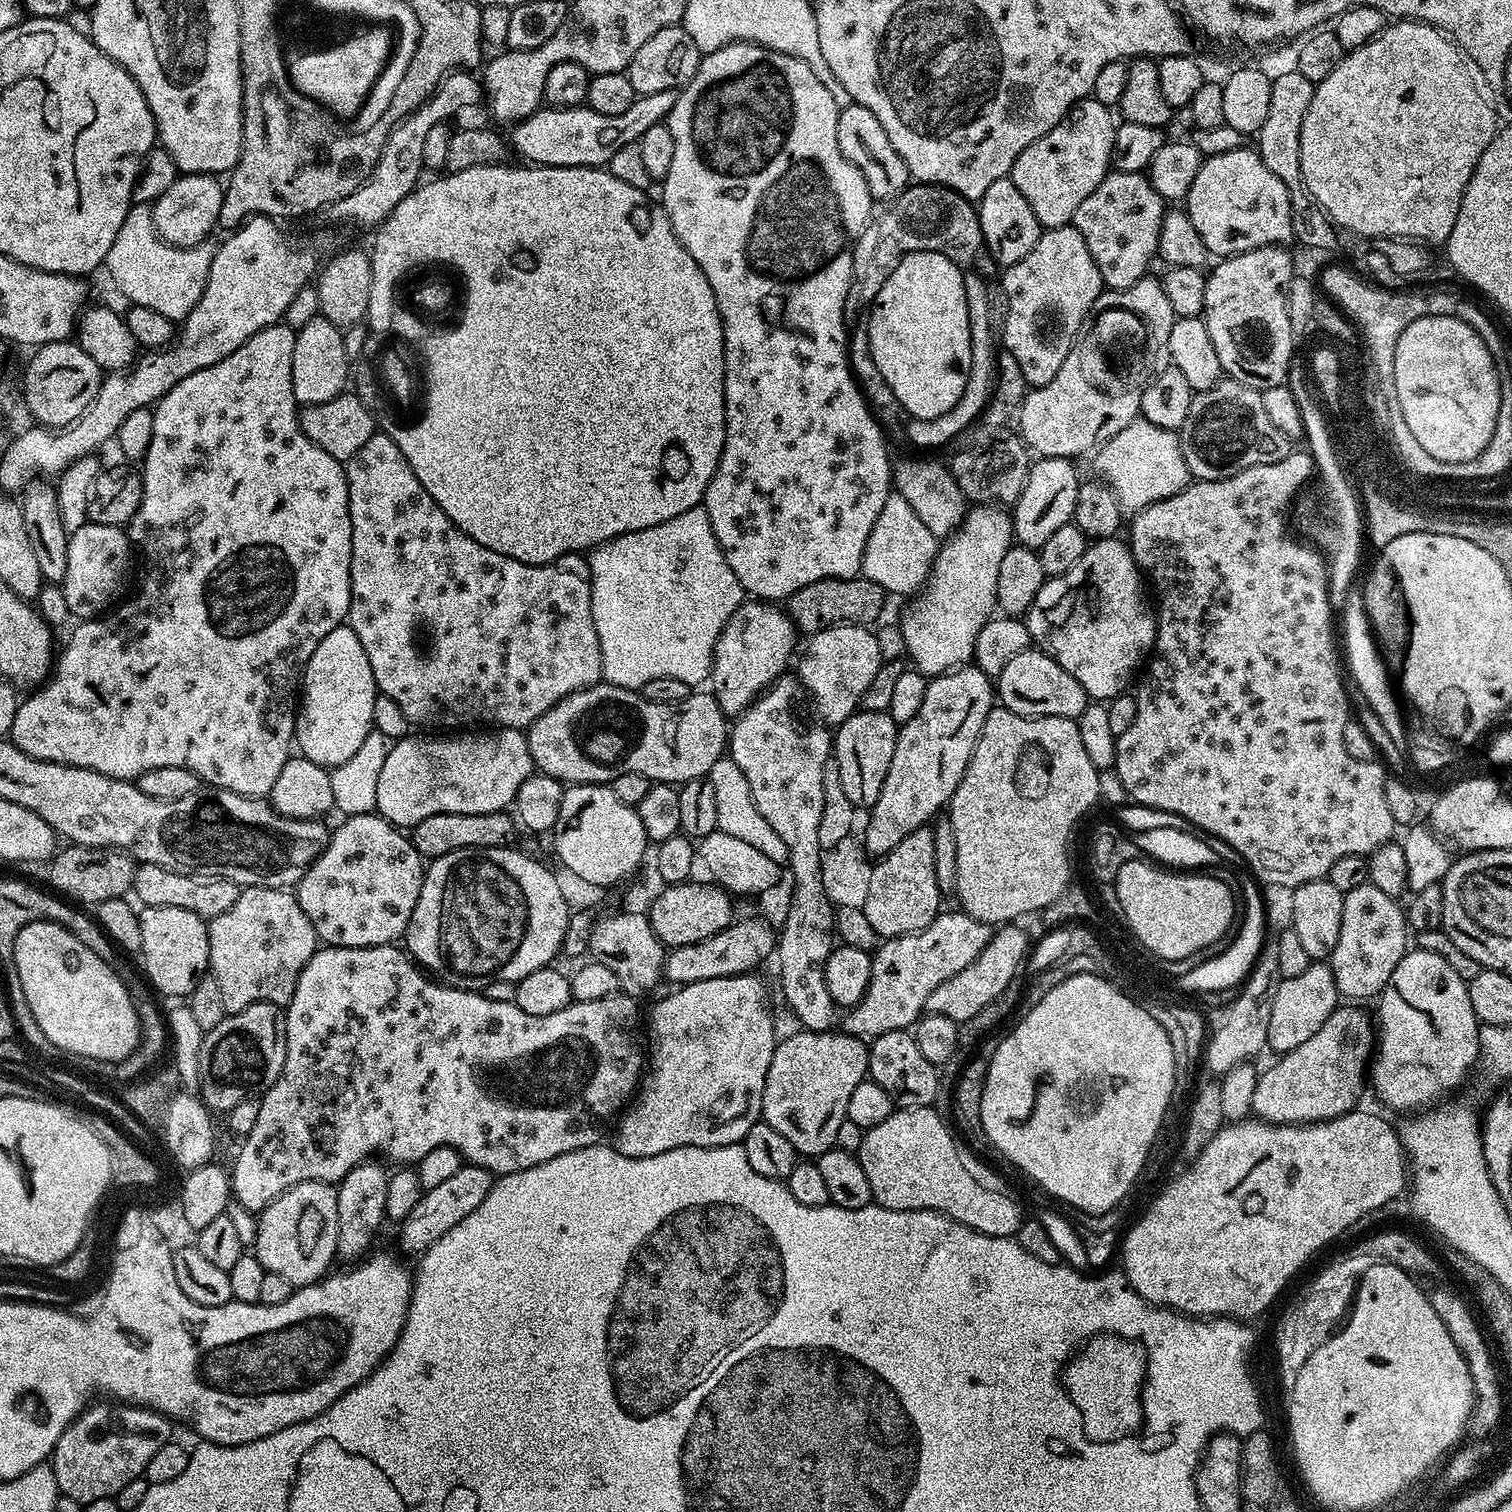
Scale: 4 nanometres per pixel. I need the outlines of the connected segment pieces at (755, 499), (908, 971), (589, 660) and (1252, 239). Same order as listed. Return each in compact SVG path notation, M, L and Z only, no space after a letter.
M737 42L709 52L701 59L700 69L696 71L692 81L677 95L674 102L674 110L670 110L666 121L670 135L674 138L674 162L670 162L670 174L666 174L666 178L662 181L662 188L664 188L662 207L664 213L668 216L668 221L678 238L678 242L682 242L682 246L688 251L690 258L694 258L694 262L698 262L702 274L706 274L706 282L710 282L710 290L714 290L714 298L720 311L720 321L724 327L724 413L726 414L726 438L724 439L722 458L718 462L714 478L710 482L710 486L706 486L702 507L710 518L710 526L714 530L714 538L718 538L718 546L722 550L730 570L734 570L734 578L738 578L738 582L744 587L744 591L749 597L765 602L784 602L787 601L789 596L792 596L798 590L802 590L802 586L810 586L819 580L828 580L831 576L847 578L859 573L864 551L866 550L866 538L870 538L870 530L874 530L874 522L878 522L878 514L882 514L882 506L886 506L886 498L894 488L894 464L892 460L888 461L888 448L884 445L884 432L880 429L881 421L873 415L872 409L869 408L860 386L857 384L855 376L853 376L852 367L849 364L849 337L846 335L846 328L844 332L844 327L846 327L844 319L846 294L850 290L850 282L852 281L852 245L860 241L861 236L864 235L869 227L870 221L873 219L872 207L874 207L874 201L870 190L866 186L866 178L844 157L842 150L838 150L839 113L840 107L834 102L834 98L830 98L830 90L825 84L818 82L814 70L810 70L810 66L806 62L802 62L790 54L782 54L769 48L763 48L761 44Z
M963 910L955 911L941 911L921 932L885 939L881 943L884 945L871 953L872 969L866 994L843 1013L843 1031L850 1036L875 1038L911 1029L924 1012L926 998L930 998L946 978L954 978L958 970L966 970L966 966L986 950L993 925L980 923Z
M377 430L370 438L370 442L366 442L366 446L362 446L362 450L358 450L358 454L354 454L346 462L346 471L348 473L348 509L350 510L350 526L352 527L352 557L350 558L352 601L348 607L346 624L347 627L354 630L354 634L358 634L358 642L362 642L362 646L366 649L366 658L370 658L370 670L374 670L377 689L383 695L394 698L394 702L398 702L398 707L402 709L402 714L406 714L409 725L421 724L424 730L460 730L465 727L463 724L484 724L480 726L527 730L542 714L546 714L546 710L550 710L550 706L554 706L562 698L583 688L588 688L591 684L601 683L604 671L602 670L602 650L598 642L598 630L594 626L594 618L592 617L592 571L583 555L560 556L551 564L523 564L514 558L506 558L506 554L486 550L486 546L474 542L474 538L470 538L462 530L458 530L458 526L454 526L454 522L450 522L450 518L441 510L438 502L434 502L434 498L430 498L430 494L426 494L426 486L422 486L422 482L418 482L418 474L414 474L414 470L410 470L410 462L406 462L402 450L398 450L396 443L388 437L387 431Z
M1248 146L1205 159L1188 191L1186 211L1202 242L1206 242L1209 253L1216 258L1237 256L1255 248L1284 246L1289 243L1287 240L1293 239L1290 194L1278 174L1270 174L1270 170L1266 170L1266 162L1262 162L1260 153Z

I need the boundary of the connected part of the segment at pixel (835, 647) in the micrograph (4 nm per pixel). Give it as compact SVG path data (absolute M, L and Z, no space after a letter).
M834 624L809 640L812 641L805 646L798 669L800 683L810 697L815 715L825 725L839 726L860 708L861 698L870 690L874 674L880 669L882 661L875 631L858 624Z

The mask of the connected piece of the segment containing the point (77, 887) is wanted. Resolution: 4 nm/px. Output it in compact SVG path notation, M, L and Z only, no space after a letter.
M81 844L67 847L61 847L47 865L48 880L53 884L51 887L61 897L80 906L95 906L110 898L127 897L132 892L138 864L127 852L114 848L87 848Z

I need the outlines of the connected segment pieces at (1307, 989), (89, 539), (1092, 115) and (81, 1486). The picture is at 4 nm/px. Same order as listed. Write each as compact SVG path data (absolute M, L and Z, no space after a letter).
M1313 962L1306 966L1306 971L1294 978L1281 979L1278 991L1274 994L1274 1007L1270 1013L1270 1030L1268 1031L1268 1048L1283 1054L1298 1050L1302 1042L1307 1042L1322 1022L1341 1003L1342 997L1336 990L1331 963Z
M89 522L69 535L66 578L60 587L75 619L93 619L110 606L110 600L117 594L126 576L130 550L131 540L119 525Z
M1094 98L1080 100L1068 112L1068 115L1061 118L1058 126L1054 126L1054 130L1050 130L1045 136L1038 138L1038 142L1026 146L1026 150L1022 150L1022 154L1018 154L1010 173L1010 179L1014 182L1014 186L1018 186L1022 198L1026 198L1026 202L1030 202L1030 210L1034 210L1034 218L1038 218L1041 229L1047 230L1071 225L1074 210L1078 210L1078 206L1082 206L1082 201L1089 194L1094 194L1096 187L1108 175L1117 126L1117 121L1112 120L1112 112L1113 109L1109 105L1098 102Z
M123 1402L89 1403L88 1407L76 1417L76 1421L58 1438L56 1449L52 1451L50 1463L56 1479L56 1490L61 1496L74 1498L86 1505L98 1502L98 1498L114 1498L126 1482L134 1482L143 1477L146 1466L162 1446L173 1439L173 1421L160 1412L154 1412L139 1406L129 1406Z

